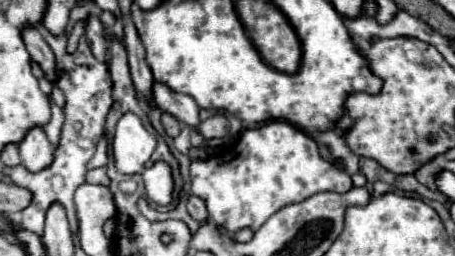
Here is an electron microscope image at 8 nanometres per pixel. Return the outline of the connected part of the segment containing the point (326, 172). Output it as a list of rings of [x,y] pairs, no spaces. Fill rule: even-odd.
[[[271,121],[261,127],[247,129],[241,133],[237,145],[229,153],[221,157],[209,157],[209,159],[191,163],[193,195],[205,201],[211,221],[229,233],[237,233],[241,229],[251,229],[255,233],[275,211],[279,211],[285,205],[305,201],[307,197],[315,193],[323,193],[323,191],[345,193],[351,187],[353,187],[353,181],[349,173],[325,161],[317,151],[317,143],[309,135],[305,135],[301,129],[293,127],[287,121]]]

